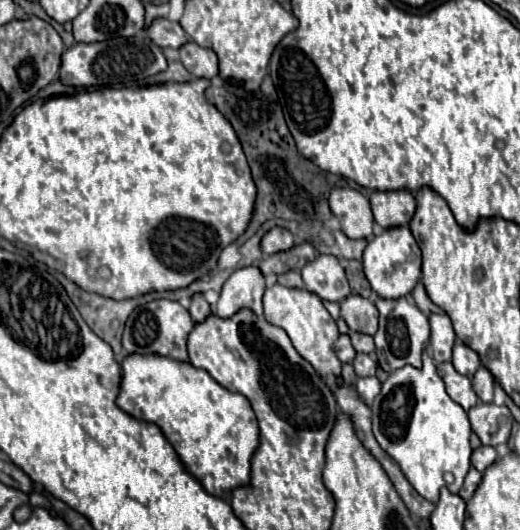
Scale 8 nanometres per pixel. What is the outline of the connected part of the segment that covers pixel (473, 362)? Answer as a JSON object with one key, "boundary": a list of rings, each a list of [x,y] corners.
{"boundary":[[[456,342],[454,354],[452,354],[452,364],[458,372],[472,378],[474,372],[480,368],[480,356],[472,348],[468,348],[464,342]]]}

